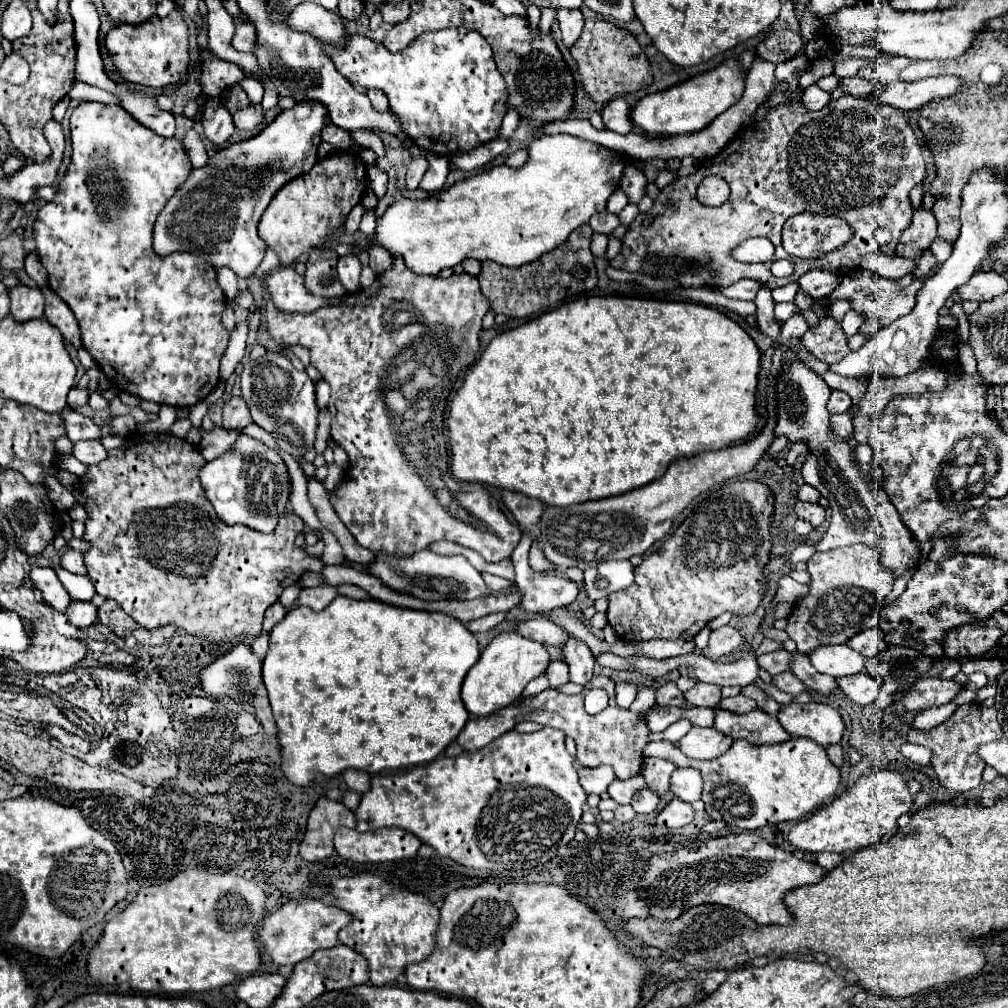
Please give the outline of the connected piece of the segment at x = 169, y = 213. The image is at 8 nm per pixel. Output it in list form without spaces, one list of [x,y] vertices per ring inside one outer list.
[[[300,101],[292,109],[280,111],[256,137],[218,149],[204,167],[190,173],[158,215],[154,251],[158,255],[192,251],[216,269],[230,267],[238,277],[252,277],[268,249],[258,235],[258,223],[276,191],[316,165],[326,117],[328,109],[322,103]]]

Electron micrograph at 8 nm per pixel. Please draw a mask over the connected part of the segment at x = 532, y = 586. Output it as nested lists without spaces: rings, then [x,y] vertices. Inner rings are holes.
[[[528,533],[522,535],[518,547],[512,553],[516,569],[516,585],[522,591],[522,609],[526,613],[540,613],[560,605],[572,605],[578,597],[578,585],[562,575],[540,575],[528,565],[528,547],[532,539]]]

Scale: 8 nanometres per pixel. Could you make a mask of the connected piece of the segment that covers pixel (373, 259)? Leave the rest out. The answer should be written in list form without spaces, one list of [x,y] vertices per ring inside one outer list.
[[[372,249],[372,253],[370,253],[370,269],[376,275],[382,275],[382,273],[390,271],[392,269],[392,261],[394,261],[394,257],[384,249]]]

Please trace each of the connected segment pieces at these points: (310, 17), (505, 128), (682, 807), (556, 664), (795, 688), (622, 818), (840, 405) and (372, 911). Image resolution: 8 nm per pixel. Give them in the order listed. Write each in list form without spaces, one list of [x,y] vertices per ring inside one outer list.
[[[300,3],[286,19],[288,29],[298,33],[310,33],[322,41],[340,41],[346,29],[340,21],[340,15],[324,9],[316,3]]]
[[[510,109],[508,113],[506,113],[506,117],[504,117],[504,121],[502,121],[502,131],[500,131],[500,137],[510,137],[516,129],[518,129],[518,125],[520,125],[520,117],[518,117],[520,113],[516,111],[516,109]]]
[[[672,799],[658,815],[660,827],[684,827],[694,819],[694,807],[682,799]]]
[[[552,661],[546,669],[546,675],[550,679],[550,687],[558,687],[562,683],[568,683],[568,665],[564,661]]]
[[[784,671],[780,675],[774,677],[774,685],[786,693],[792,693],[792,695],[800,695],[806,691],[806,685],[792,673],[792,671]]]
[[[618,805],[616,811],[614,811],[614,815],[616,815],[616,821],[618,823],[626,823],[626,821],[630,821],[630,819],[636,817],[632,805]]]
[[[834,391],[830,401],[828,401],[828,411],[830,415],[836,415],[836,413],[846,413],[848,409],[852,407],[852,399],[848,393],[844,391]]]
[[[354,875],[354,877],[342,877],[342,879],[332,879],[332,895],[336,897],[336,903],[348,903],[348,911],[354,915],[352,925],[344,927],[338,937],[344,945],[352,947],[358,951],[370,967],[370,981],[372,985],[386,985],[396,981],[410,963],[420,963],[424,961],[436,947],[436,931],[438,931],[438,921],[440,913],[434,903],[430,903],[424,895],[418,895],[417,892],[408,891],[406,887],[386,883],[380,877],[374,875]]]

